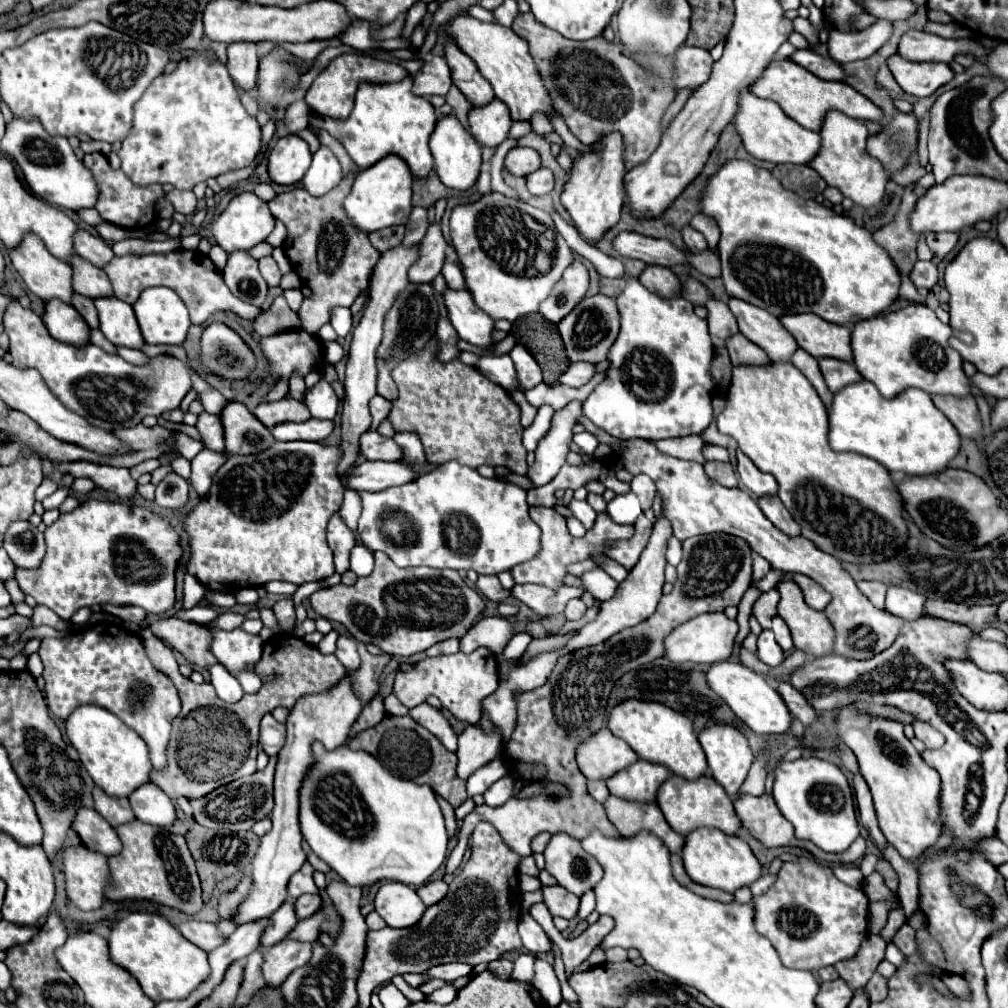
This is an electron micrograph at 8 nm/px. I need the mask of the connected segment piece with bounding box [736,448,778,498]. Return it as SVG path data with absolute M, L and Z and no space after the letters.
M736 448L736 460L738 460L736 468L738 468L740 480L750 492L754 492L754 496L760 498L764 494L776 494L778 492L778 484L776 484L774 476L760 472L754 466L754 462L744 452L740 452L738 448Z

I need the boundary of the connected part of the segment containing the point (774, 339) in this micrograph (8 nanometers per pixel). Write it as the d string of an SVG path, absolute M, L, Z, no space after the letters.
M730 298L728 306L738 320L740 332L748 340L758 344L770 356L772 362L790 362L798 346L792 334L788 334L784 326L780 326L780 320L776 316L738 298Z

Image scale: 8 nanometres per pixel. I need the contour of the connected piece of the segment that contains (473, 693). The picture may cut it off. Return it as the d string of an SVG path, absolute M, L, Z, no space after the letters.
M478 648L472 654L456 652L448 656L444 654L436 658L426 658L418 662L412 670L400 670L394 680L394 694L408 708L422 704L428 694L434 694L440 698L442 704L446 704L446 710L450 710L456 718L476 724L480 720L476 708L480 708L480 700L492 694L494 682L496 682L496 656L484 648Z

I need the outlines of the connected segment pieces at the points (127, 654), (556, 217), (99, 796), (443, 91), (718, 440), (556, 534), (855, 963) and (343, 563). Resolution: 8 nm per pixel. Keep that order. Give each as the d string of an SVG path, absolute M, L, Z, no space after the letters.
M98 622L64 638L44 638L38 654L44 664L46 704L56 718L66 720L82 704L102 706L138 732L148 744L154 768L164 770L168 764L166 752L172 720L180 714L180 696L174 682L152 666L136 634L116 622Z
M552 214L552 220L554 220L556 230L558 230L558 232L564 236L564 240L568 242L568 246L570 246L576 254L580 254L580 256L584 256L586 260L590 260L600 274L606 274L606 276L610 276L610 278L620 278L620 276L624 276L624 272L622 272L624 268L622 268L620 260L616 260L616 258L612 258L612 256L606 256L604 252L600 252L600 250L594 248L592 244L584 242L584 238L580 238L580 236L576 234L576 228L570 226L568 222L564 222L564 220L560 218L560 214Z
M94 788L94 802L96 802L96 812L100 816L104 816L110 826L120 826L120 824L128 824L132 820L136 820L128 798L112 798L108 794L104 794L104 790Z
M430 56L426 64L422 66L422 70L414 74L412 92L424 98L434 96L434 94L446 96L450 86L452 86L452 80L450 80L450 68L446 60L440 56Z
M716 418L712 420L712 424L708 426L708 430L704 430L704 434L700 434L700 438L706 442L706 444L718 444L718 446L728 446L728 442L730 442L730 436L724 436L724 434L720 434L718 432L718 428L716 428Z
M532 506L530 508L530 516L532 520L540 526L542 530L542 550L538 552L536 558L532 558L530 562L524 562L524 564L518 564L514 566L510 572L512 572L512 578L516 584L540 584L540 586L546 586L546 588L560 588L564 582L564 578L568 576L568 566L574 564L574 562L582 562L582 560L588 560L592 558L594 554L602 554L608 550L610 542L616 542L616 540L628 540L632 538L634 534L634 526L622 526L622 524L616 524L608 512L600 512L596 516L596 522L594 526L582 536L582 538L574 538L568 530L566 530L566 524L564 524L564 516L558 514L554 508L540 508L540 506Z
M870 934L862 942L856 958L850 958L850 960L836 964L840 978L844 978L852 990L864 986L870 980L870 976L874 974L876 966L882 962L884 948L886 948L886 942L882 940L882 936Z
M336 512L330 522L328 522L328 544L334 550L334 566L336 572L342 574L350 568L350 550L356 544L356 536L354 532L346 526L346 522L342 520L342 516Z

